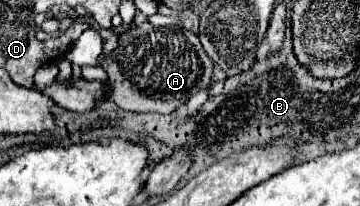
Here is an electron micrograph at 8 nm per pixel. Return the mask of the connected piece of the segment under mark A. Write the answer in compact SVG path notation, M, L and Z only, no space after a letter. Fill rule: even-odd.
M145 22L139 28L123 34L119 46L99 58L99 64L109 74L111 86L107 98L123 110L173 114L201 88L213 84L213 60L205 54L195 32L177 26L155 28Z

